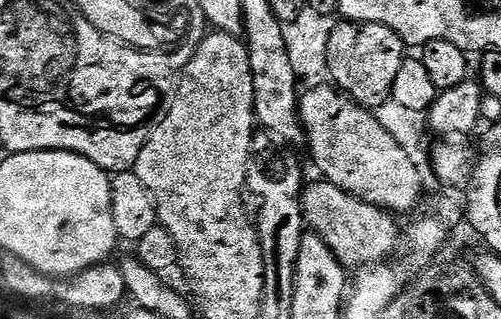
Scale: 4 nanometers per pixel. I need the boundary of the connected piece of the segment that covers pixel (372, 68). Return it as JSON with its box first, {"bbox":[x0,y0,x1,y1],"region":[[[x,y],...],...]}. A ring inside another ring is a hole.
{"bbox":[326,20,408,108],"region":[[[342,20],[329,37],[326,73],[329,81],[355,104],[375,108],[391,101],[392,84],[406,57],[408,47],[392,28]]]}

